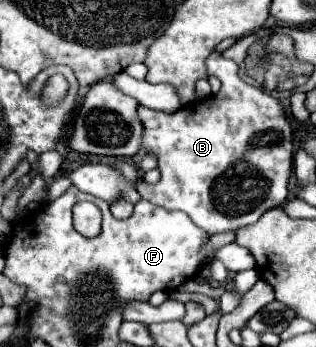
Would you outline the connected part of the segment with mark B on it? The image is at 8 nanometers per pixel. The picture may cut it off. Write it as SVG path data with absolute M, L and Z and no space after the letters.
M213 53L207 59L207 71L221 79L217 95L189 103L175 113L155 111L143 105L137 107L137 115L143 123L141 149L147 155L157 157L157 169L161 171L161 181L157 185L137 183L137 191L143 199L169 211L187 213L199 229L215 235L253 225L265 211L285 203L289 195L287 183L293 169L293 129L287 123L279 101L259 87L245 83L239 77L239 65L235 61Z

